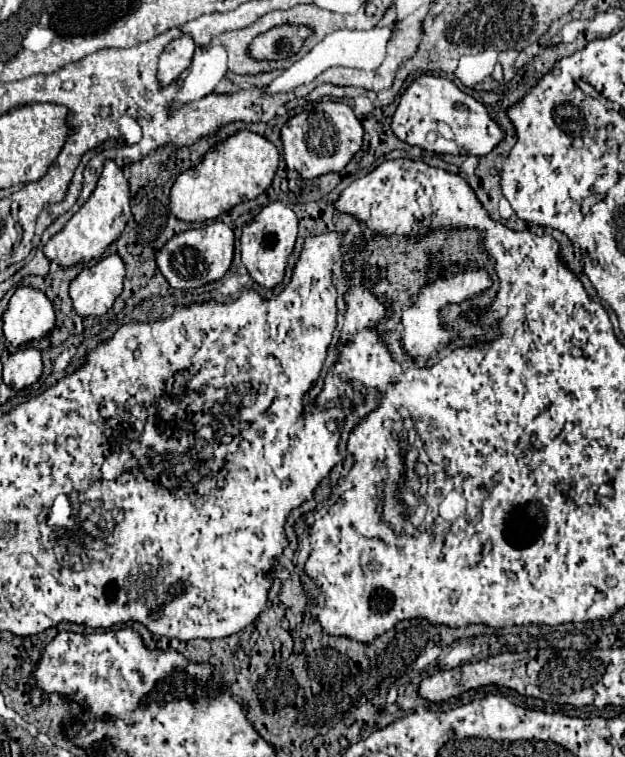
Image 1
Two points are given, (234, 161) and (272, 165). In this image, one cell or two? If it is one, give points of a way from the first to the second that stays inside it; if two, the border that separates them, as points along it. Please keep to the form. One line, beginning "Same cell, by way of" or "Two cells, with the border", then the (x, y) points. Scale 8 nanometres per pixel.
Same cell, by way of (252, 164)

